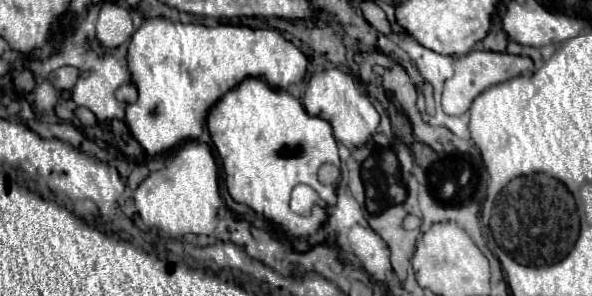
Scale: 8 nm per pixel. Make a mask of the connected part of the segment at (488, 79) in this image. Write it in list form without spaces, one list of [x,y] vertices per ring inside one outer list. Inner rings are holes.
[[[469,52],[465,56],[459,56],[455,60],[455,72],[449,80],[445,80],[445,88],[443,88],[443,96],[441,96],[441,106],[443,106],[443,112],[451,114],[451,116],[461,116],[469,110],[471,102],[487,88],[499,84],[499,82],[505,82],[505,80],[511,80],[519,74],[527,74],[529,68],[527,68],[527,60],[521,58],[521,56],[511,56],[511,54],[501,54],[501,52]]]

